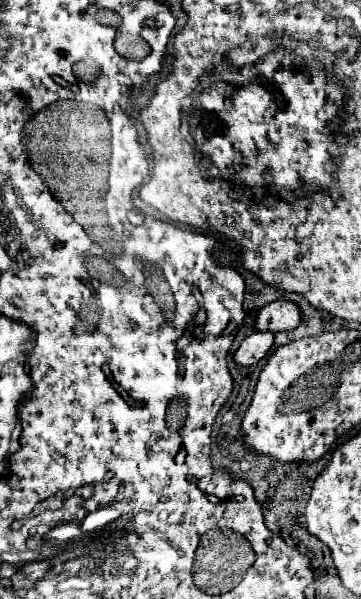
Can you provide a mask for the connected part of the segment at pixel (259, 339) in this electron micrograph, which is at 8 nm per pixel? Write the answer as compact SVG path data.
M254 332L242 340L240 348L234 352L234 362L238 366L254 366L258 364L270 350L274 342L274 334L268 332Z

